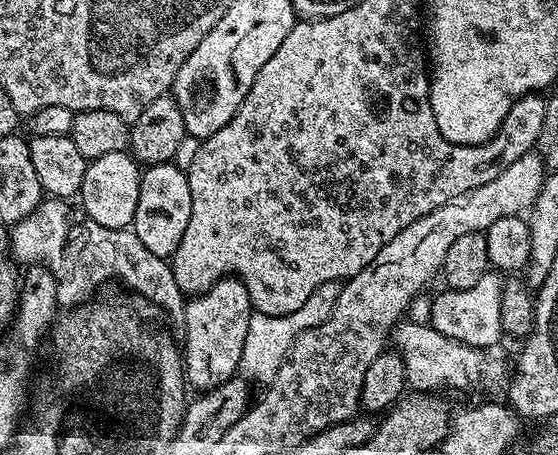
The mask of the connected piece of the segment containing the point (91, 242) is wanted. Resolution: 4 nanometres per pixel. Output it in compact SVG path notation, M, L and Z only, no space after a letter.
M91 220L87 226L86 235L75 234L68 239L58 262L56 297L59 306L67 309L85 304L100 285L119 277L131 292L159 306L171 332L175 336L183 336L186 331L186 295L176 285L169 262L149 251L131 228L108 228Z

